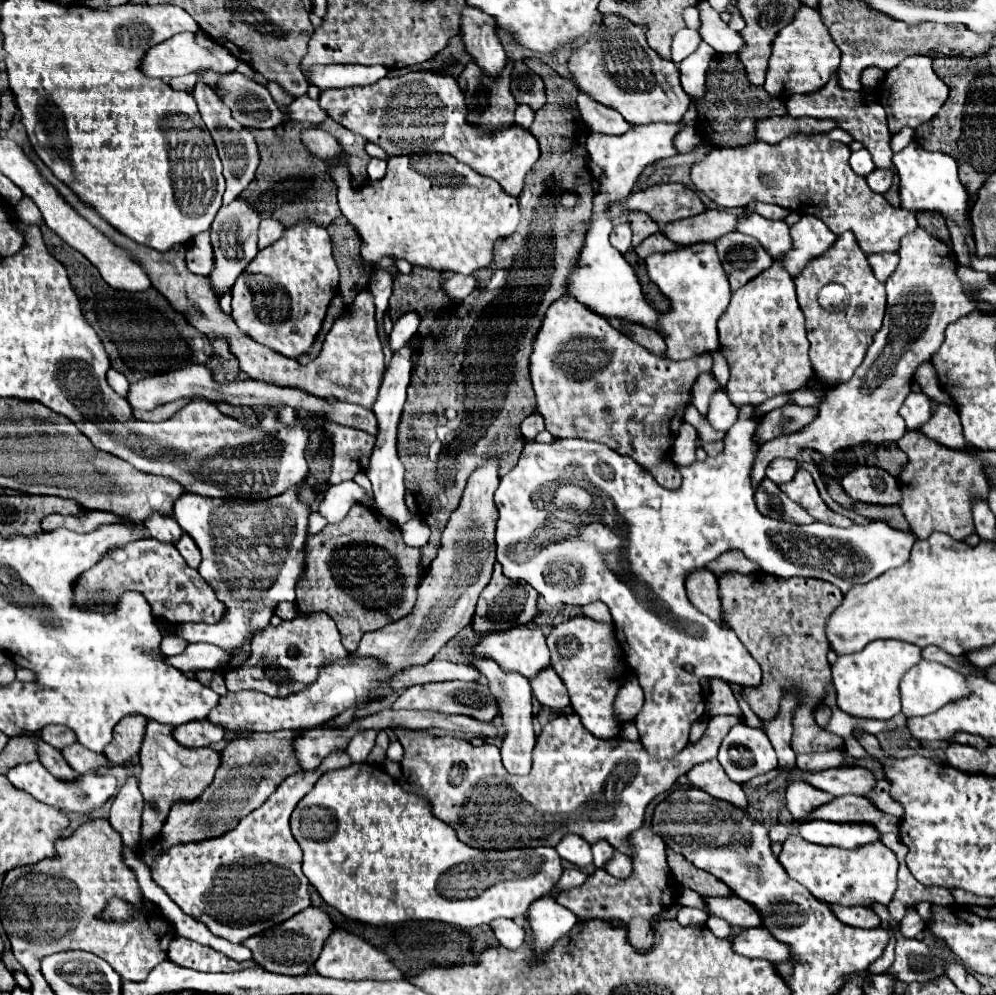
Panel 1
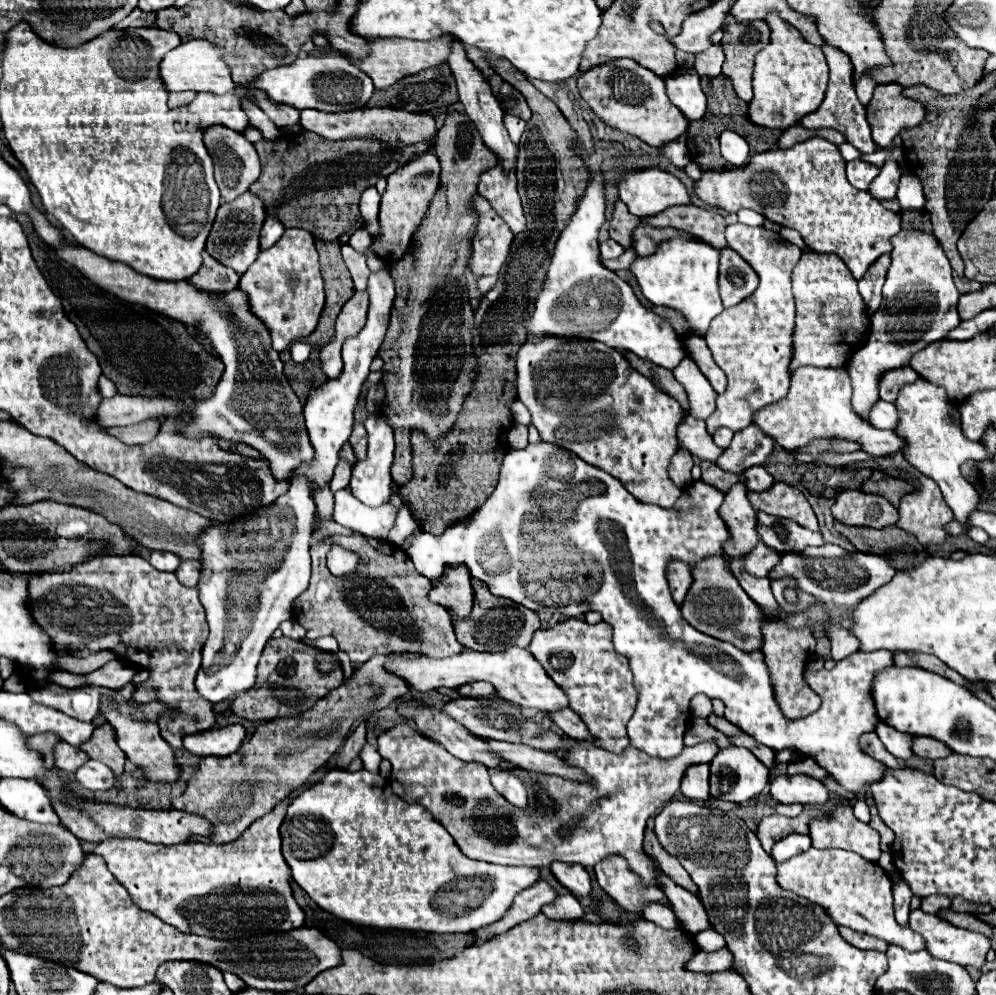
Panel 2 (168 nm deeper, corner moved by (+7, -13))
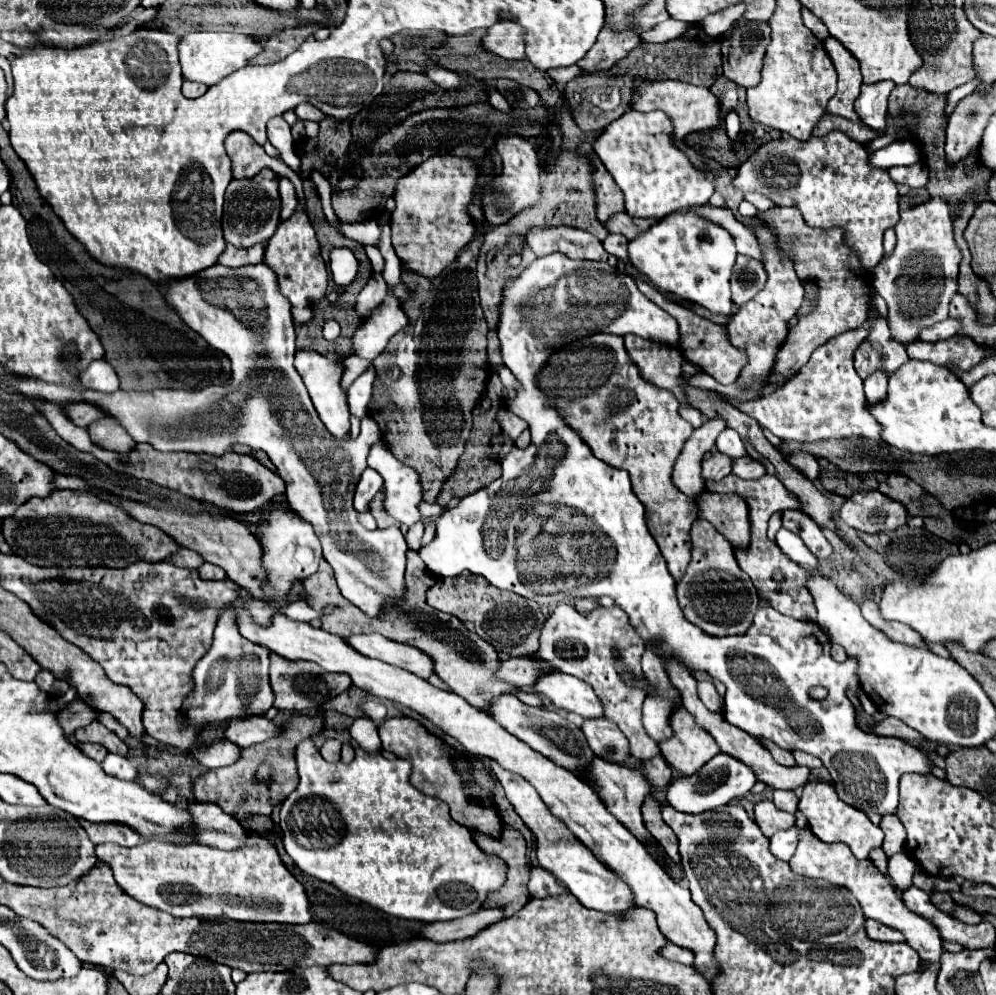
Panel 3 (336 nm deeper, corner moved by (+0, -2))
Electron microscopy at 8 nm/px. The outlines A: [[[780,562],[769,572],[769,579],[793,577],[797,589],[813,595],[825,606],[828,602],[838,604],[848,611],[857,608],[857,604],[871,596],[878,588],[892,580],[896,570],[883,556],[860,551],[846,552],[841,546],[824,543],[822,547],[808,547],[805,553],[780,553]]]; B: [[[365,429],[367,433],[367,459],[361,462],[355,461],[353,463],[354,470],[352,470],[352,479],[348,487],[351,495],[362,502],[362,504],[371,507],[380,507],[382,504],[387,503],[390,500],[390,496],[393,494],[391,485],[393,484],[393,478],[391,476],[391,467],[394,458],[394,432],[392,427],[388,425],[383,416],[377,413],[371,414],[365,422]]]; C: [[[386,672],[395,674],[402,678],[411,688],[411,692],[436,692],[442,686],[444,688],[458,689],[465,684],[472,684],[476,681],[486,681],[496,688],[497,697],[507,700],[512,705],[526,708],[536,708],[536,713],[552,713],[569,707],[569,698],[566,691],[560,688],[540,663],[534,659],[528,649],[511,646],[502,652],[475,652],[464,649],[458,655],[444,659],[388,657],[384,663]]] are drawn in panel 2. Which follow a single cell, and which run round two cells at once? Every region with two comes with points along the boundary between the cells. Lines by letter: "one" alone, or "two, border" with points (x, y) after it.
A: one
B: one
C: one

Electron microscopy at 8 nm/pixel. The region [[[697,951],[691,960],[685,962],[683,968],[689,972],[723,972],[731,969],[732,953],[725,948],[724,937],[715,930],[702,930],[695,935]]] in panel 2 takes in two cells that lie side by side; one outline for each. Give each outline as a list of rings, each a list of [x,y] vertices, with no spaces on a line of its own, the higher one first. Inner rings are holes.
[[[712,929],[702,930],[696,934],[694,943],[697,945],[697,949],[704,952],[714,952],[725,947],[724,937]]]
[[[720,948],[714,952],[704,952],[697,949],[691,960],[685,962],[683,968],[689,972],[723,972],[731,969],[732,953],[727,948]]]

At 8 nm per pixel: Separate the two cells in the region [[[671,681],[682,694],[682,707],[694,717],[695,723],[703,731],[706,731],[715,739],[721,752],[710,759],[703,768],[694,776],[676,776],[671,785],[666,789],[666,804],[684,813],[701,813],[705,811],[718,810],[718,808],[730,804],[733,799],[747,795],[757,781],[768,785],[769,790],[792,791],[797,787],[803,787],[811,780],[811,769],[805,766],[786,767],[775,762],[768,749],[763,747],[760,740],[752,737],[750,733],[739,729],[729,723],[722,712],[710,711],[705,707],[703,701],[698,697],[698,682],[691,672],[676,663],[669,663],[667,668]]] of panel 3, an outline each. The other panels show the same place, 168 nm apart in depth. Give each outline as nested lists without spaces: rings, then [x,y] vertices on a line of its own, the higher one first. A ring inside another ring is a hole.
[[[669,663],[667,671],[670,674],[671,681],[681,691],[682,707],[694,717],[696,725],[715,739],[716,745],[719,745],[719,748],[721,748],[721,752],[736,757],[739,761],[746,762],[746,765],[751,766],[755,771],[755,775],[757,775],[758,781],[766,783],[769,790],[792,791],[809,783],[812,775],[812,770],[809,767],[802,767],[797,764],[791,767],[780,765],[780,763],[775,762],[769,750],[763,747],[760,740],[755,739],[750,733],[746,733],[745,730],[729,723],[722,712],[714,712],[707,709],[703,701],[698,697],[698,682],[692,673],[688,672],[688,669],[676,663]]]
[[[720,752],[694,776],[676,776],[669,788],[666,789],[666,804],[671,804],[672,808],[678,809],[678,811],[692,814],[718,810],[718,808],[730,804],[729,802],[733,799],[747,795],[757,781],[754,769],[746,765],[746,762]]]

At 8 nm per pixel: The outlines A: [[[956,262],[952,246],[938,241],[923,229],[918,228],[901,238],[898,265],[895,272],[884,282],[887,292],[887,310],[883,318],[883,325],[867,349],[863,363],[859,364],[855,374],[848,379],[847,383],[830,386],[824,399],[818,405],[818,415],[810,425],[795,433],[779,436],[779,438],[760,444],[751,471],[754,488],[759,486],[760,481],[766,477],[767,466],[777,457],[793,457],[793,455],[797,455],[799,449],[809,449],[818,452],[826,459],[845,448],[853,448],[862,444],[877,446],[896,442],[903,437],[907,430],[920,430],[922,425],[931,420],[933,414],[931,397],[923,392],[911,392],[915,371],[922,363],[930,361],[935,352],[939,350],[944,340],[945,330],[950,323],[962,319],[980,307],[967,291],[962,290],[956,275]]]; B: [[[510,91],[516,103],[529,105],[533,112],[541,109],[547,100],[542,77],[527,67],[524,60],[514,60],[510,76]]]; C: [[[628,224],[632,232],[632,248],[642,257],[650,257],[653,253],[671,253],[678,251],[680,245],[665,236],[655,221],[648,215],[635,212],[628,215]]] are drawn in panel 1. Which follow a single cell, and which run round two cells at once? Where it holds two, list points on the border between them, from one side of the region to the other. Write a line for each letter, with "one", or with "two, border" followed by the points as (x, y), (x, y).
A: two, border (912, 392), (904, 399), (898, 409), (898, 413), (908, 429)
B: one
C: two, border (660, 228), (658, 231), (647, 236), (634, 248)

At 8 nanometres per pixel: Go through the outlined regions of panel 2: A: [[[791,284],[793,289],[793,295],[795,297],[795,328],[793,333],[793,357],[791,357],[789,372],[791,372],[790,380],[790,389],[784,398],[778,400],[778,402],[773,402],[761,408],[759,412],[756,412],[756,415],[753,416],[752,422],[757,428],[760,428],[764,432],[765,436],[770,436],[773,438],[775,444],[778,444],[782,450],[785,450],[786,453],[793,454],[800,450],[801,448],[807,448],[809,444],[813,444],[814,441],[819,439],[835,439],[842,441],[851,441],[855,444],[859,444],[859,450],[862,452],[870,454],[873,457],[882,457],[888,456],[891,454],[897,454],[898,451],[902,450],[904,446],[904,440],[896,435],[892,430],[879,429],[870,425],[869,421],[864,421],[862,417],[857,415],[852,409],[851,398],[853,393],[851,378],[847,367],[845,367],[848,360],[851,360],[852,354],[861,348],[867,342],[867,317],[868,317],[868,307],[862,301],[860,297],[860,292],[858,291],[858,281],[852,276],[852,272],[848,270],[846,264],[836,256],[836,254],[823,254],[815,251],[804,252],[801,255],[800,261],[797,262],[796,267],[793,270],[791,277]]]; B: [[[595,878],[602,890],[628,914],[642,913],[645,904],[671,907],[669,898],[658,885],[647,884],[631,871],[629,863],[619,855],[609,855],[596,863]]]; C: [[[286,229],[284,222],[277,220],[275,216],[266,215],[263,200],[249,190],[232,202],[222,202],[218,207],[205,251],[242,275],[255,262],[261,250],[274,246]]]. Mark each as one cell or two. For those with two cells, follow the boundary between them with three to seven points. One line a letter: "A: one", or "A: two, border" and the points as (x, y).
A: two, border (844, 367), (822, 367), (807, 364), (798, 366), (791, 373)
B: one
C: two, border (267, 215), (259, 231), (258, 238), (261, 249)

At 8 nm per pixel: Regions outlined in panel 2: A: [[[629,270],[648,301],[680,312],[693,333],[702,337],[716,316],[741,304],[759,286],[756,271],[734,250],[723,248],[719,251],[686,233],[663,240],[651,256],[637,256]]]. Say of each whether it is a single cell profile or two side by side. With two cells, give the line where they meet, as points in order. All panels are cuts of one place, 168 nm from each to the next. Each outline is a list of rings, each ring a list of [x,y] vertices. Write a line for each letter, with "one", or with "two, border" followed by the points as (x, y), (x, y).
A: two, border (720, 251), (718, 258), (718, 290), (722, 305), (725, 308)

